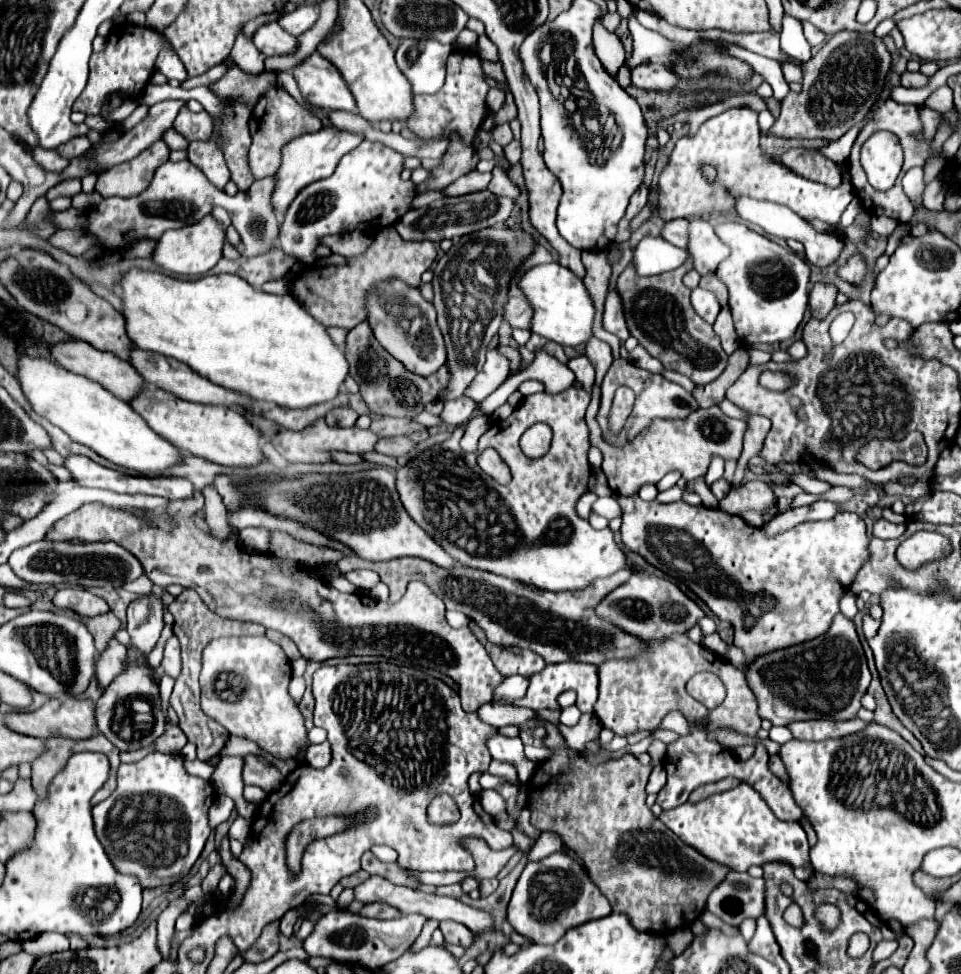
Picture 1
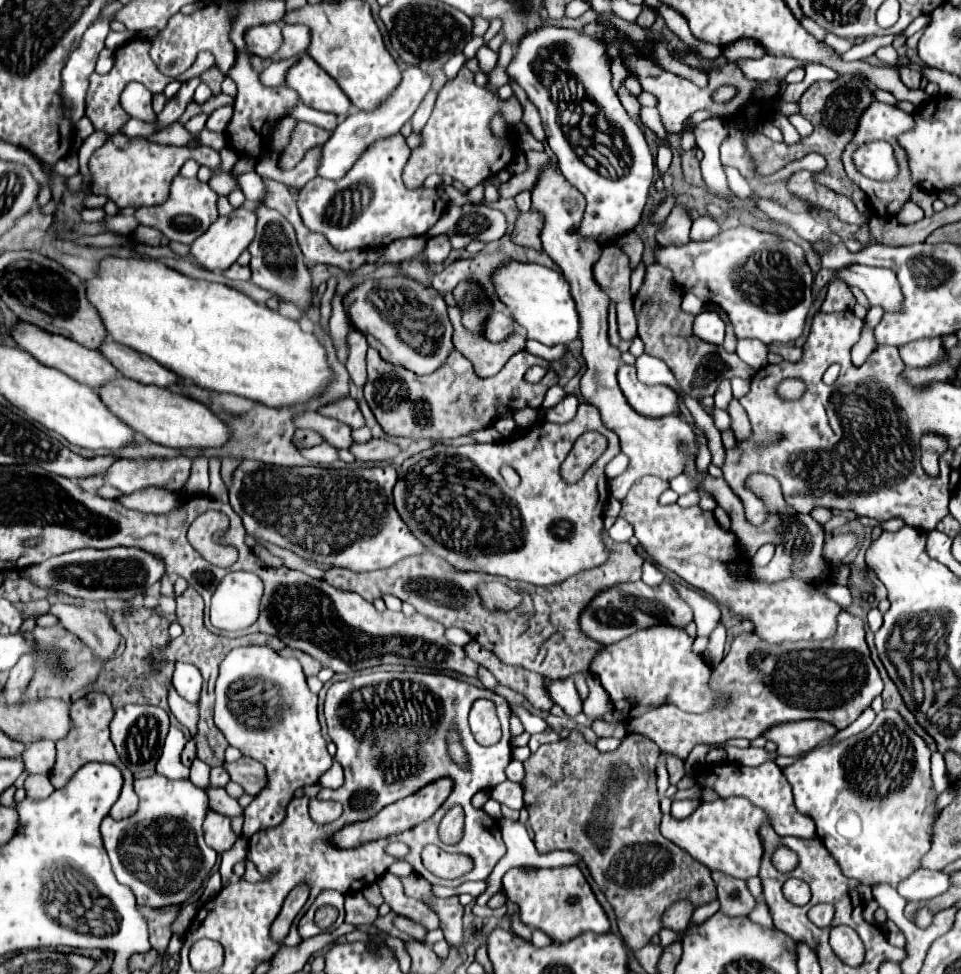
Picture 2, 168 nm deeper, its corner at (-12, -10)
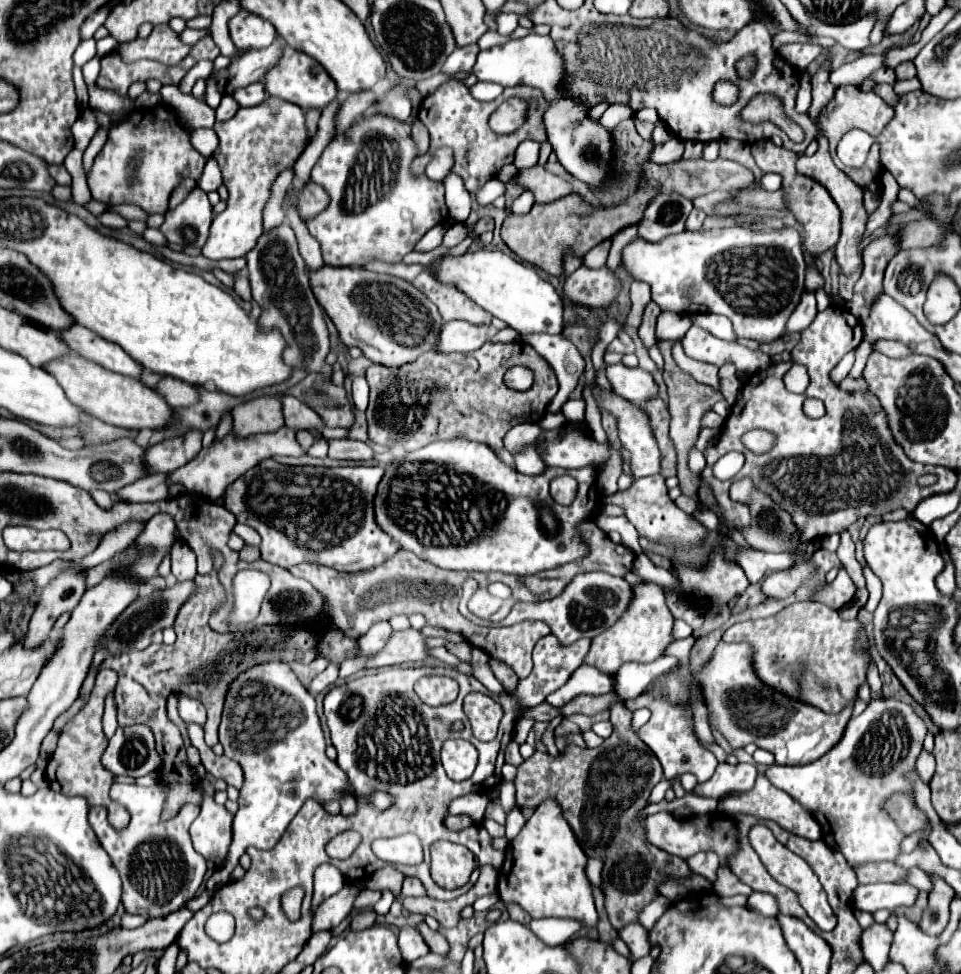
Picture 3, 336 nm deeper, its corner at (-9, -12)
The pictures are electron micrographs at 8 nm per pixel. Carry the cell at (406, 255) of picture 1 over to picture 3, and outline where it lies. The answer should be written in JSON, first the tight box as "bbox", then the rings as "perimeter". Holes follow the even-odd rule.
{"bbox":[442,224,468,248],"perimeter":[[[454,224],[454,226],[448,228],[442,246],[444,246],[444,248],[454,248],[454,246],[458,246],[466,236],[468,236],[468,232],[466,232],[466,224]]]}

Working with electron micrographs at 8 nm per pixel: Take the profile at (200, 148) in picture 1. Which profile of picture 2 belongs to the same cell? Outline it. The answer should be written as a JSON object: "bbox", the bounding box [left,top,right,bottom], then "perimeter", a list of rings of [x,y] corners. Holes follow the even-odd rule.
{"bbox":[89,134,237,208],"perimeter":[[[113,134],[105,142],[105,146],[95,150],[89,158],[89,170],[93,174],[93,192],[108,197],[119,208],[157,206],[159,202],[165,202],[173,176],[179,174],[181,166],[189,158],[195,158],[201,166],[207,166],[209,170],[213,170],[213,178],[209,180],[209,186],[219,196],[227,196],[237,188],[237,180],[233,178],[233,174],[221,170],[219,152],[209,146],[189,150],[189,148],[179,148],[179,146],[151,144],[145,138],[127,138],[123,134]]]}

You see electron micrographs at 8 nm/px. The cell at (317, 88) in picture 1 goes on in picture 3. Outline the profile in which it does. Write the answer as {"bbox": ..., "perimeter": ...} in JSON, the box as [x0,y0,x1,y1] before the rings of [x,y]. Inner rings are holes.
{"bbox":[264,46,338,110],"perimeter":[[[290,46],[282,48],[282,60],[278,60],[278,64],[274,64],[274,68],[270,68],[270,72],[264,76],[264,90],[274,98],[282,98],[286,102],[298,104],[304,110],[324,108],[328,102],[332,102],[338,96],[338,88],[330,78],[330,74],[326,72],[326,68],[322,68],[318,60]]]}

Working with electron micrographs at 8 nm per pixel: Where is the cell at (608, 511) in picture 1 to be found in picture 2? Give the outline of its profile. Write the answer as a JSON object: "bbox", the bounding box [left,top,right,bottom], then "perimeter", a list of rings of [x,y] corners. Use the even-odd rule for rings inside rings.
{"bbox":[607,518,633,542],"perimeter":[[[617,518],[615,524],[607,530],[609,538],[613,538],[615,542],[627,542],[631,536],[633,536],[633,526],[625,520],[625,518]]]}

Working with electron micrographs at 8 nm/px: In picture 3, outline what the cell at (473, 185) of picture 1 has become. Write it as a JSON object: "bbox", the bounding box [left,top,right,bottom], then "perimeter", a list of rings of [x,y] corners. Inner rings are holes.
{"bbox":[514,162,600,206],"perimeter":[[[548,162],[546,166],[532,166],[528,170],[522,170],[514,182],[522,186],[524,190],[530,190],[536,196],[536,202],[554,202],[568,194],[580,194],[584,196],[592,206],[600,206],[600,198],[582,182],[574,180],[570,172],[562,168],[558,162]]]}

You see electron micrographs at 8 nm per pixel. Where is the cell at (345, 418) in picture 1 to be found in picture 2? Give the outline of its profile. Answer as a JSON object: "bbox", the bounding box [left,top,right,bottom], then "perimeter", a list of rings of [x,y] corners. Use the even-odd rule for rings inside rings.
{"bbox":[319,398,365,428],"perimeter":[[[345,398],[345,400],[339,400],[331,406],[325,406],[319,410],[319,414],[327,416],[327,418],[335,418],[351,428],[363,428],[365,426],[365,418],[357,406],[357,402],[353,398]]]}

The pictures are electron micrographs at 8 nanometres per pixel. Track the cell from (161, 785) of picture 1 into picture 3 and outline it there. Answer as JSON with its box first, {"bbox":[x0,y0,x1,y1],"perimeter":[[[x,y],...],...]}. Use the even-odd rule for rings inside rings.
{"bbox":[88,784,206,920],"perimeter":[[[114,784],[110,798],[130,812],[130,824],[122,830],[112,828],[108,822],[108,810],[102,806],[90,808],[88,822],[122,876],[124,910],[150,920],[184,908],[196,896],[206,874],[206,860],[194,850],[188,832],[200,808],[186,804],[176,818],[160,822],[158,816],[164,804],[164,792],[158,786],[142,788],[136,784]]]}

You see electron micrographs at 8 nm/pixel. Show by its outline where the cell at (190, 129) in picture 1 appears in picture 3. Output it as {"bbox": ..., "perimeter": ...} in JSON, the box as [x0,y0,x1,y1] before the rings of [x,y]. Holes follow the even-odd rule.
{"bbox":[216,96,240,122],"perimeter":[[[224,96],[222,102],[220,102],[220,106],[216,108],[216,120],[218,122],[230,120],[238,110],[240,110],[240,104],[232,96]]]}

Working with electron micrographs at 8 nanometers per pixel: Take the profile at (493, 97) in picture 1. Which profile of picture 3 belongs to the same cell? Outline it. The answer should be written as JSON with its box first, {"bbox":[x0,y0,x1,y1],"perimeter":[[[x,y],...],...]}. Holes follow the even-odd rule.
{"bbox":[470,82,502,102],"perimeter":[[[476,82],[472,88],[470,88],[470,92],[472,92],[472,96],[476,98],[476,100],[482,100],[482,102],[490,102],[490,100],[494,100],[494,98],[498,98],[500,94],[502,94],[502,86],[498,86],[498,84],[490,84],[490,82]]]}

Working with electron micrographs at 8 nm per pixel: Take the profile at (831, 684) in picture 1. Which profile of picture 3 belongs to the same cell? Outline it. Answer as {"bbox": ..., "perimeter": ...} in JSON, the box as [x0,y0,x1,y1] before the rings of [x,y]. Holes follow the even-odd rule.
{"bbox":[722,602,868,714],"perimeter":[[[794,602],[786,608],[782,608],[778,614],[764,618],[764,620],[750,620],[750,622],[740,622],[730,626],[722,640],[724,642],[748,642],[754,648],[754,668],[760,680],[790,698],[808,702],[822,712],[836,714],[840,712],[846,704],[852,704],[856,698],[858,688],[866,680],[866,664],[868,656],[856,654],[854,650],[854,638],[856,630],[860,628],[858,620],[842,620],[836,610],[826,608],[824,604],[818,602]]]}

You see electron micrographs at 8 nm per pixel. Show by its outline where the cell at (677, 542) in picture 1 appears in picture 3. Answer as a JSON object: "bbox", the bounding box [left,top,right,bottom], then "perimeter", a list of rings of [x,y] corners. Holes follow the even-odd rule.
{"bbox":[606,476,706,550],"perimeter":[[[646,476],[646,478],[638,478],[630,490],[626,492],[618,492],[614,496],[606,498],[608,504],[618,504],[626,510],[626,518],[634,524],[634,528],[638,530],[640,536],[662,542],[666,546],[674,546],[676,550],[684,550],[684,548],[692,548],[698,542],[704,540],[706,536],[706,528],[702,524],[698,524],[696,520],[692,520],[686,512],[682,512],[668,496],[668,488],[664,484],[662,476]]]}

